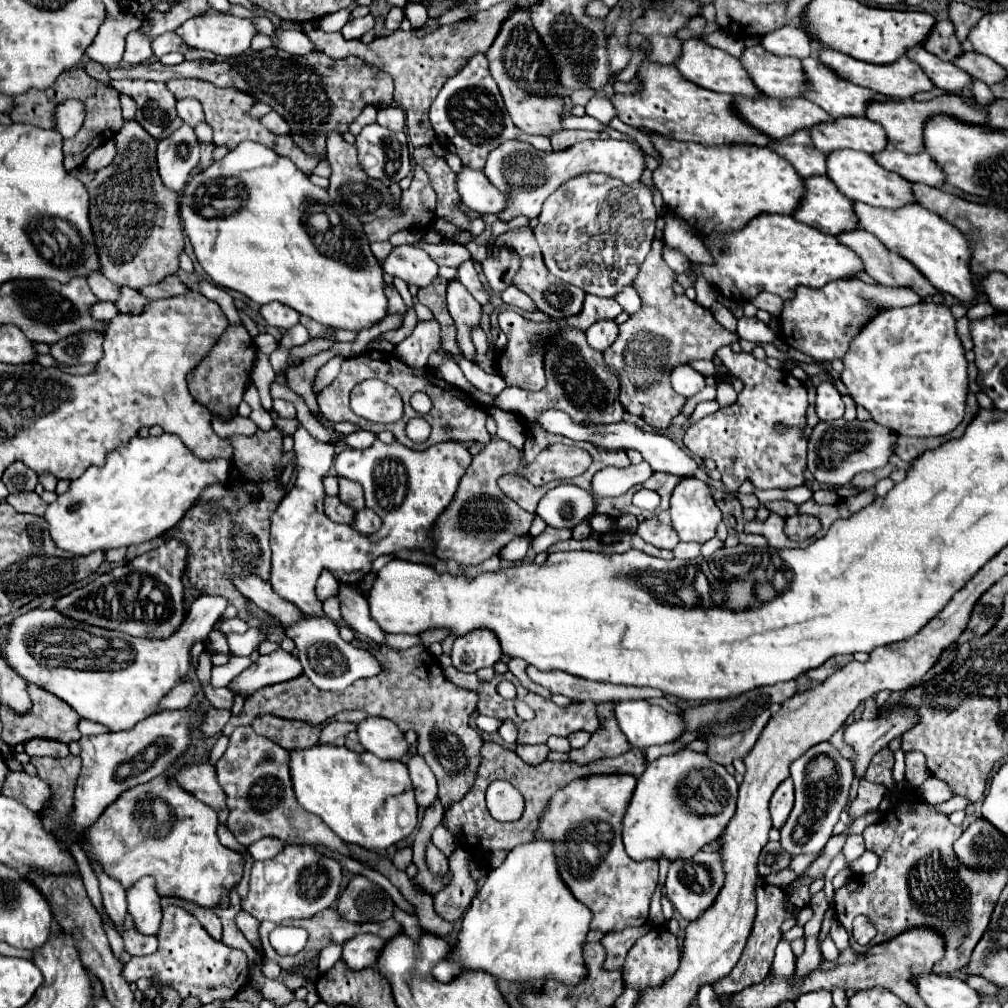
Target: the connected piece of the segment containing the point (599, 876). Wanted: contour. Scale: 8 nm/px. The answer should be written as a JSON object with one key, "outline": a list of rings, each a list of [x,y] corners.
{"outline":[[[590,775],[586,779],[576,779],[552,795],[546,805],[546,815],[542,815],[542,823],[538,823],[536,839],[550,839],[554,843],[554,855],[558,859],[558,873],[566,887],[570,887],[572,895],[584,903],[592,915],[598,919],[598,929],[602,933],[622,931],[624,927],[640,927],[648,919],[650,897],[658,885],[658,863],[632,861],[622,845],[622,817],[630,803],[630,797],[636,787],[634,775]]]}

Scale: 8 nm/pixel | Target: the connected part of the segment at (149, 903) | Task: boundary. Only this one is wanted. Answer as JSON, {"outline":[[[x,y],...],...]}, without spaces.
{"outline":[[[154,877],[138,879],[126,891],[126,901],[138,931],[142,931],[144,935],[156,935],[162,921],[162,907],[160,907],[160,895],[156,893]]]}

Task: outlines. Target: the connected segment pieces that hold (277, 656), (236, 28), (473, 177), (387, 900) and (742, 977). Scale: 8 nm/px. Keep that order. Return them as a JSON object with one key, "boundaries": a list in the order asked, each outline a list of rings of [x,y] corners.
{"boundaries":[[[[276,649],[268,655],[260,655],[256,663],[252,663],[246,671],[242,671],[230,685],[228,689],[236,693],[254,693],[260,687],[274,685],[274,683],[284,683],[294,677],[302,675],[302,665],[298,659],[282,649]]],[[[206,15],[206,17],[188,19],[184,25],[178,27],[176,33],[190,47],[208,49],[208,51],[222,55],[222,57],[236,57],[236,55],[242,55],[250,49],[250,41],[256,35],[256,27],[250,19],[238,19],[234,15]]],[[[462,167],[456,183],[462,203],[476,215],[494,215],[506,209],[506,195],[502,195],[482,171]]],[[[356,875],[338,899],[338,913],[354,923],[386,921],[394,913],[394,901],[380,885]]],[[[760,885],[756,889],[756,895],[758,895],[758,913],[756,913],[756,923],[754,923],[754,929],[748,937],[748,943],[742,951],[742,957],[738,961],[738,965],[732,969],[729,976],[726,979],[720,979],[718,983],[713,984],[714,992],[718,997],[724,995],[730,995],[730,990],[733,990],[733,994],[740,992],[742,989],[748,987],[748,985],[754,985],[754,983],[760,983],[768,971],[770,971],[770,965],[774,961],[774,949],[782,937],[782,931],[780,931],[780,925],[784,919],[788,917],[796,917],[798,915],[798,907],[794,907],[788,899],[786,899],[786,893],[780,889],[780,887],[774,887],[774,885]]]]}

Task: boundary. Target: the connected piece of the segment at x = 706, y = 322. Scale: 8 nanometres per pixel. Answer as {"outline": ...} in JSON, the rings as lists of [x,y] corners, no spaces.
{"outline":[[[654,239],[650,253],[632,283],[642,299],[642,309],[620,325],[618,339],[604,351],[606,365],[614,369],[622,381],[622,407],[656,429],[668,429],[686,403],[686,399],[670,387],[670,371],[678,365],[690,363],[692,359],[712,361],[720,347],[738,341],[738,335],[726,331],[708,309],[674,293],[672,285],[676,281],[676,273],[662,259],[662,247],[664,243]]]}

